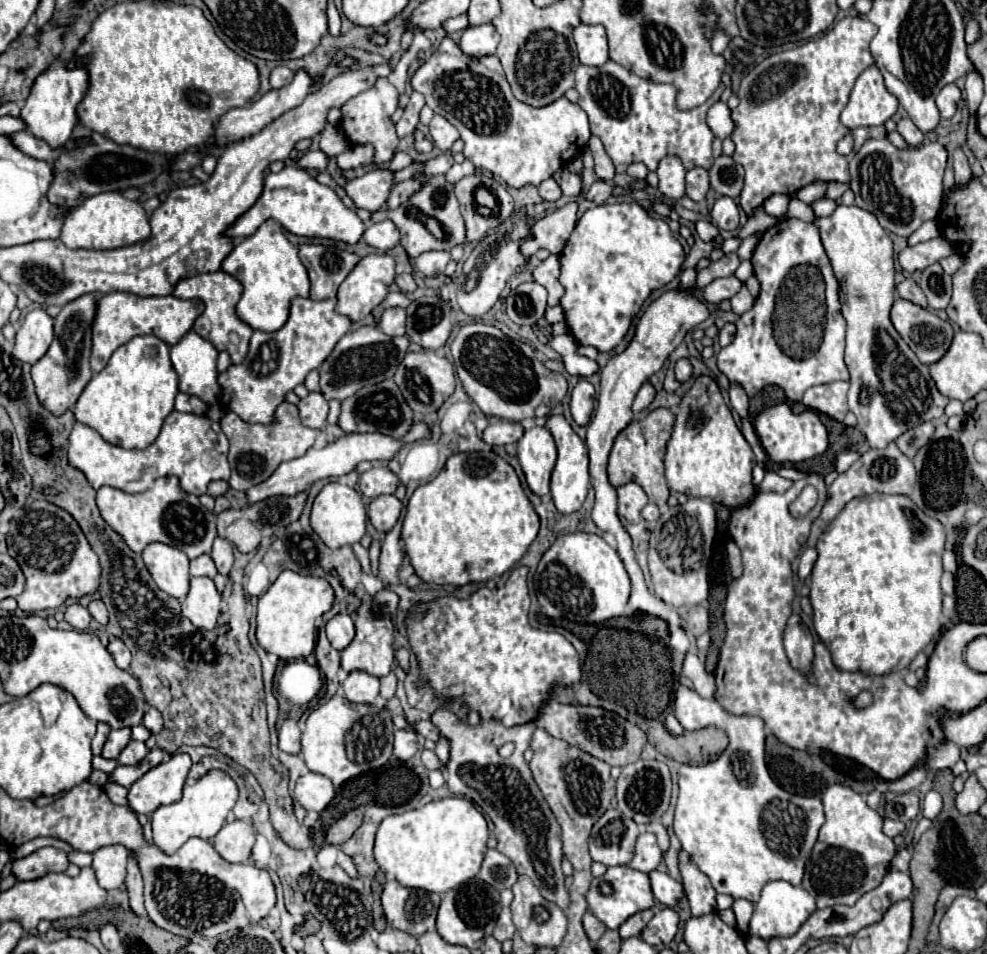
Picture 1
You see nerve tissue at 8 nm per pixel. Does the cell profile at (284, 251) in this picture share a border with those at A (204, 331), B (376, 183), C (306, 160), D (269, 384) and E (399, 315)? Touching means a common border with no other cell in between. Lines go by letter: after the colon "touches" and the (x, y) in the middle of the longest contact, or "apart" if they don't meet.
A: touches (239, 299)
B: apart
C: apart
D: touches (287, 316)
E: apart

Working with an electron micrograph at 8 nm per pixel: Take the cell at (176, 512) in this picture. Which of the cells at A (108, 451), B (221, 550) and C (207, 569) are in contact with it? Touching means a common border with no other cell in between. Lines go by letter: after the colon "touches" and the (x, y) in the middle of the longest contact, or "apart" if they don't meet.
A: touches (151, 485)
B: touches (212, 544)
C: touches (199, 556)

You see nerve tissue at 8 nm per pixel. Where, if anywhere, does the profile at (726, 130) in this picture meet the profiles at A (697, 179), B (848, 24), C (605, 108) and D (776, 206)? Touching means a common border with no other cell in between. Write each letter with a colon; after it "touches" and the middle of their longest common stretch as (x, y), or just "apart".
A: apart
B: touches (734, 122)
C: touches (706, 119)
D: apart

